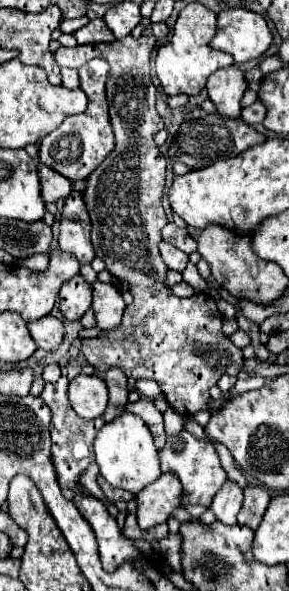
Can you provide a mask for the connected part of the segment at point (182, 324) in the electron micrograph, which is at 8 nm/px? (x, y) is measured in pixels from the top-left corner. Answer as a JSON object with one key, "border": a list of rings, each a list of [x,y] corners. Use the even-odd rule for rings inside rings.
{"border":[[[132,34],[124,36],[122,40],[106,42],[106,44],[88,44],[76,48],[60,46],[54,54],[56,62],[66,68],[80,68],[92,58],[104,58],[110,64],[110,74],[106,82],[106,96],[110,104],[110,122],[114,128],[116,148],[106,156],[106,160],[88,176],[84,182],[84,204],[88,208],[92,220],[92,244],[96,256],[104,260],[106,270],[116,276],[118,280],[130,282],[130,292],[134,302],[126,306],[122,324],[114,330],[102,332],[100,338],[82,340],[82,354],[90,366],[104,372],[110,366],[118,366],[126,376],[140,380],[152,378],[160,384],[168,404],[180,414],[196,414],[200,410],[210,410],[210,388],[216,386],[220,376],[230,374],[236,376],[242,370],[242,350],[232,344],[232,340],[222,332],[222,314],[216,308],[216,302],[210,294],[195,293],[188,298],[174,296],[170,286],[164,282],[168,266],[164,264],[158,244],[162,242],[162,228],[166,226],[168,218],[162,208],[162,190],[164,190],[164,176],[166,176],[166,160],[160,154],[158,146],[154,144],[154,134],[164,128],[162,118],[156,112],[156,86],[152,84],[150,76],[150,54],[156,46],[154,36],[140,36],[134,38]]]}

